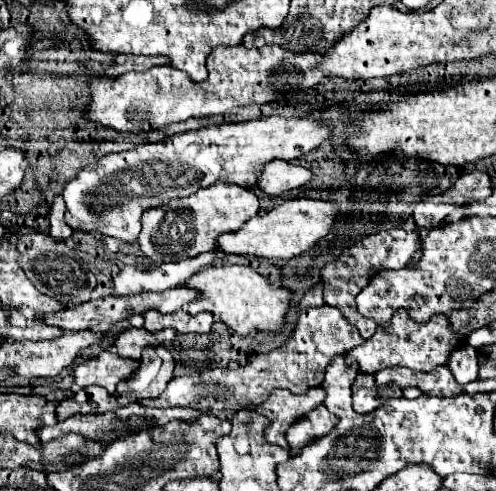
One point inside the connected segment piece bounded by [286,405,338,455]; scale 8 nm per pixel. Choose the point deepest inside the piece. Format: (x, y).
(319, 422)

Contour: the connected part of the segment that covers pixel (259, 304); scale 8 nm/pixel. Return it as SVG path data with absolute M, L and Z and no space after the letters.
M222 265L206 267L194 277L186 279L182 287L200 291L200 297L190 304L188 312L195 315L203 311L203 303L210 303L210 313L222 319L238 335L250 335L252 331L276 331L284 325L284 315L290 309L292 293L284 287L272 287L266 277L258 275L250 267Z

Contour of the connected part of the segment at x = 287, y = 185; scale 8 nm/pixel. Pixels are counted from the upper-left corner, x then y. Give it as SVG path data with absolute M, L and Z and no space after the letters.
M270 161L260 171L256 185L266 195L276 197L276 195L282 195L286 191L306 185L310 181L310 177L312 177L312 173L302 165L294 165L294 163L286 163L286 161Z

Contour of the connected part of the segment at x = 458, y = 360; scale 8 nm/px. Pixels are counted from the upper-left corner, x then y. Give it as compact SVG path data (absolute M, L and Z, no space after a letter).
M464 345L452 353L450 361L446 365L450 367L450 373L454 375L454 381L458 381L460 387L474 381L478 377L478 361L476 361L476 349L470 345Z

